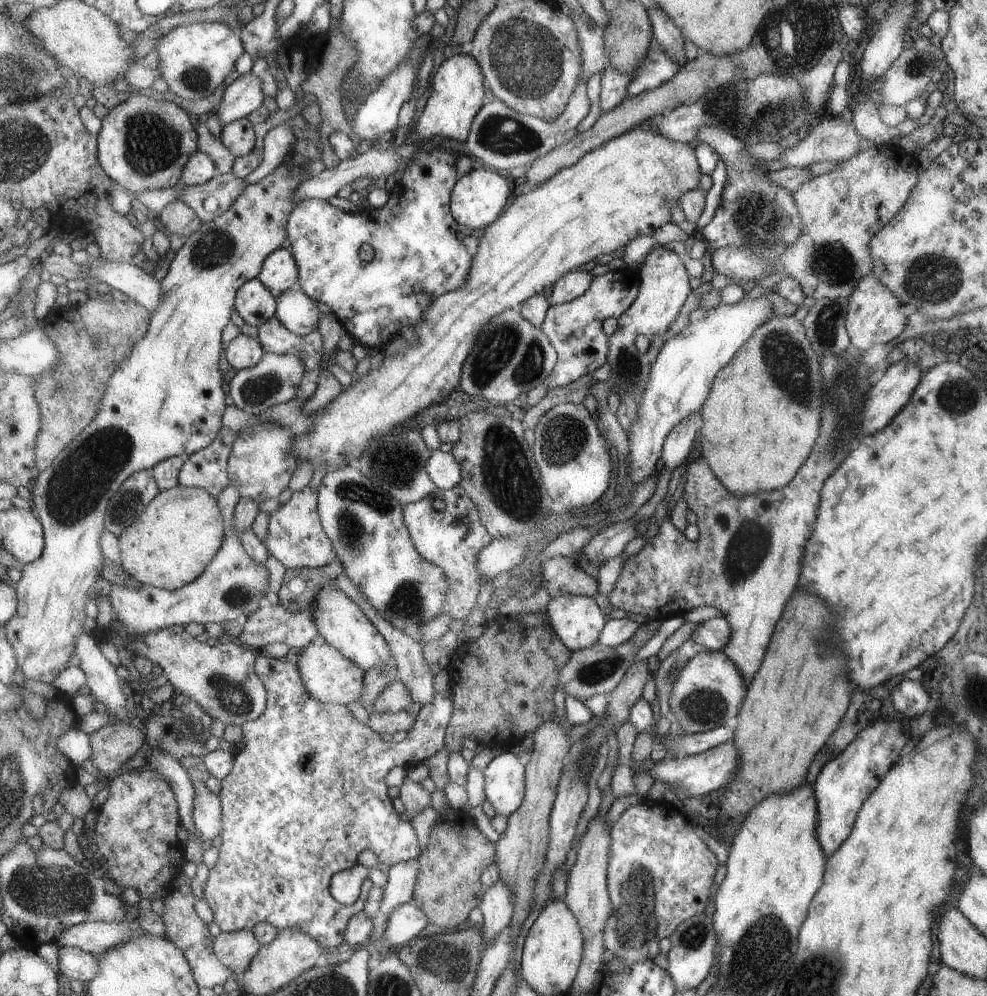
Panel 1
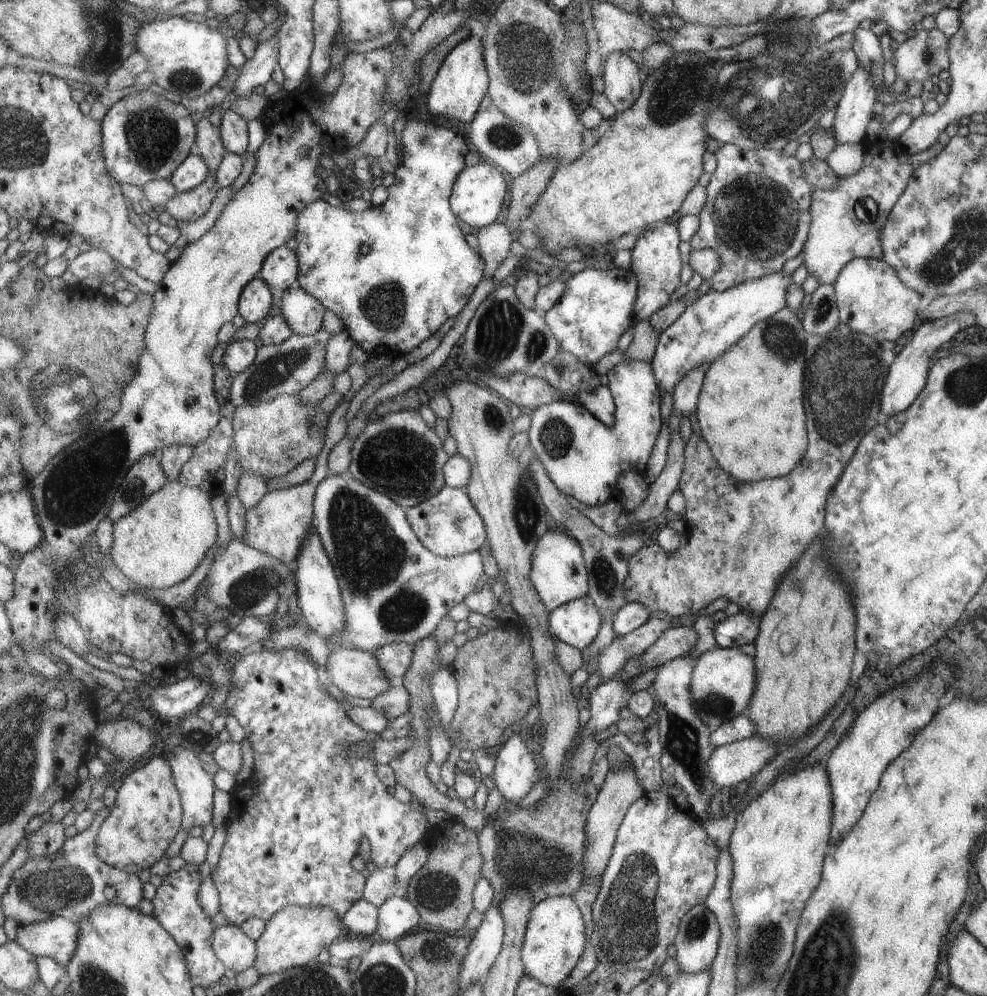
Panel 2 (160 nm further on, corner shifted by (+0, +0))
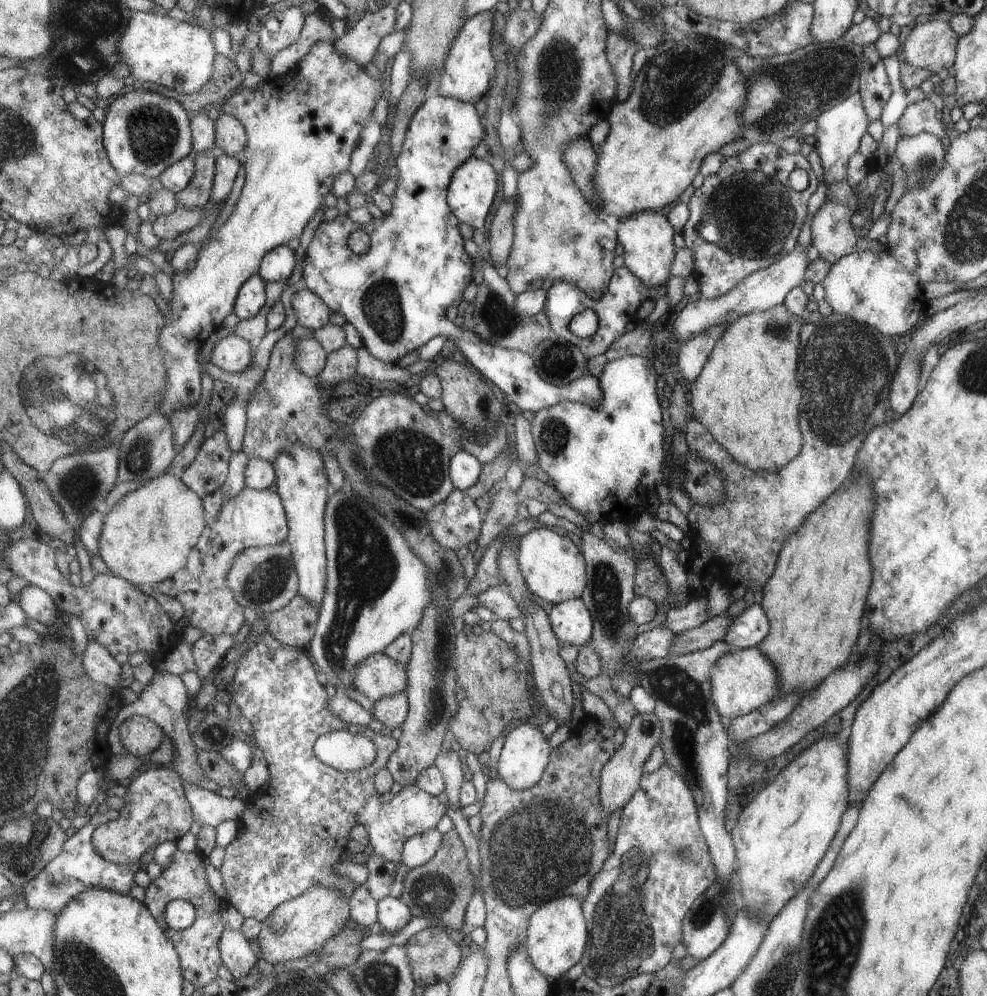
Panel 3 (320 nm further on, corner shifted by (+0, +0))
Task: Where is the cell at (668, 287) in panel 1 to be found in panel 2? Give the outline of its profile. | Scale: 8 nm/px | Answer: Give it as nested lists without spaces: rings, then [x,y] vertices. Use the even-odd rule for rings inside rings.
[[[670,221],[662,222],[651,227],[649,231],[643,233],[631,249],[631,269],[638,276],[639,292],[636,302],[636,316],[634,317],[634,324],[638,320],[650,320],[650,316],[660,308],[663,308],[669,302],[673,290],[677,288],[681,282],[681,246],[680,229]]]

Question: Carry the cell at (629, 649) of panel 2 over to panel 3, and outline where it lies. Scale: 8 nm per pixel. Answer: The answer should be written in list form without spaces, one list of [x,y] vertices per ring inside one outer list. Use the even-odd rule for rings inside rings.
[[[706,596],[700,599],[691,599],[680,609],[670,609],[666,620],[661,625],[667,625],[678,634],[705,622],[708,619],[707,609]]]

